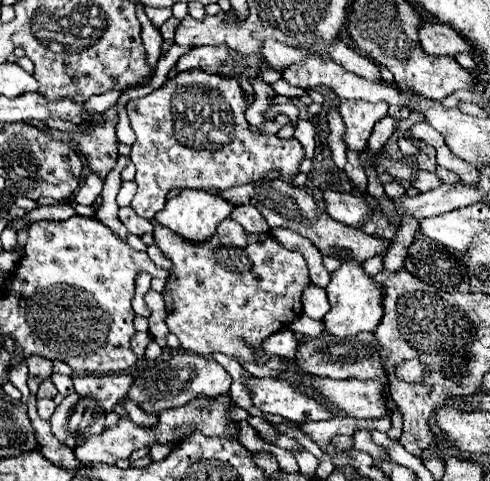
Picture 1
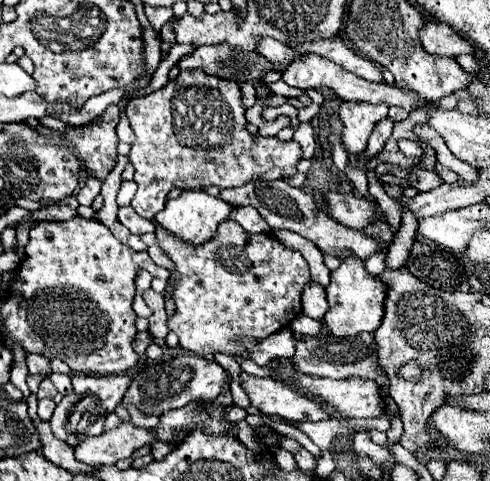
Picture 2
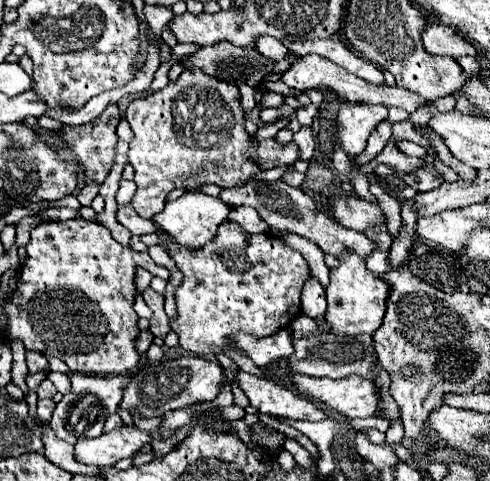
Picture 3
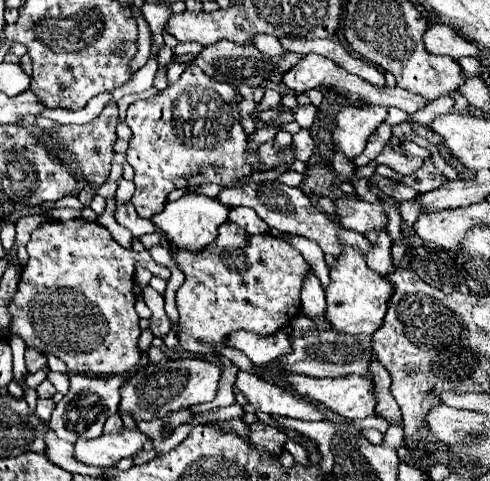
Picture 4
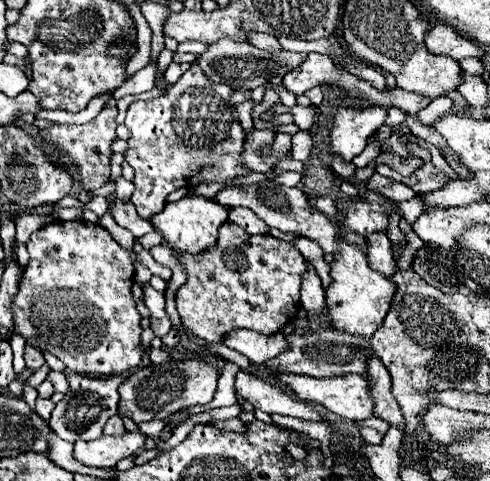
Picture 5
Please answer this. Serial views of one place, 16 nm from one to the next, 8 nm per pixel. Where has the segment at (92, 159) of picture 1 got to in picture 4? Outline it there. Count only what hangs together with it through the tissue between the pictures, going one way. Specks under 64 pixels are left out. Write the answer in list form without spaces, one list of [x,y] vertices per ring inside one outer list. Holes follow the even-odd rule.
[[[110,102],[102,114],[98,118],[94,118],[92,122],[84,124],[84,126],[58,126],[52,128],[48,134],[58,140],[66,150],[72,152],[74,160],[80,164],[82,168],[82,176],[86,180],[86,184],[96,184],[102,186],[104,180],[110,174],[110,166],[112,166],[112,158],[114,158],[114,144],[118,140],[116,136],[116,124],[118,124],[118,106],[114,102]]]

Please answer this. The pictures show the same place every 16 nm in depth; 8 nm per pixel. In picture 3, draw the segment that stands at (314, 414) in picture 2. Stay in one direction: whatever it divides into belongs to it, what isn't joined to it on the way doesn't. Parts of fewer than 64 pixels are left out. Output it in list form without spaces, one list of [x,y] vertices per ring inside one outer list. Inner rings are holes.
[[[240,372],[238,384],[246,392],[250,404],[264,414],[312,422],[328,418],[328,414],[322,412],[316,402],[308,400],[306,396],[300,396],[296,390],[288,388],[282,382],[274,382],[270,378],[256,378],[252,374]]]

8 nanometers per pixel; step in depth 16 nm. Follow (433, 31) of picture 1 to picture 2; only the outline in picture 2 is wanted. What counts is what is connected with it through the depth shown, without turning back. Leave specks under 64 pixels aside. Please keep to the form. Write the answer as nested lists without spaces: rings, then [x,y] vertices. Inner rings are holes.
[[[424,24],[420,30],[422,48],[428,54],[440,54],[440,56],[460,56],[460,54],[474,54],[474,48],[470,42],[466,42],[458,32],[454,32],[448,24]]]

